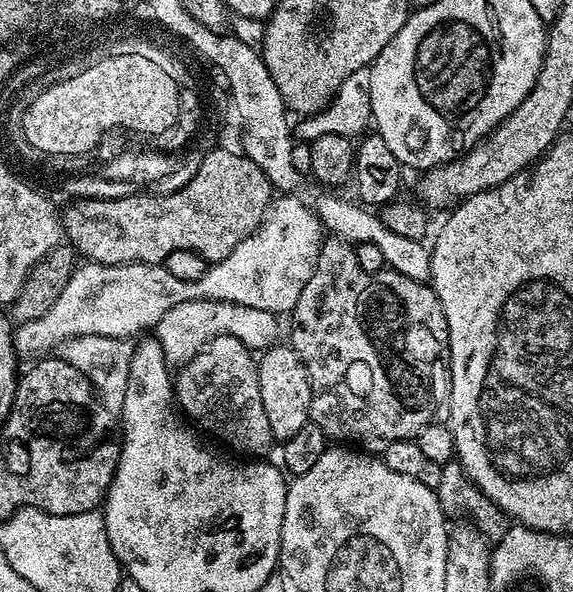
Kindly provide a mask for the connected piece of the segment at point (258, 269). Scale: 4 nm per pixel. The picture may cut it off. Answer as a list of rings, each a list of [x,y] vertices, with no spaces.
[[[285,192],[274,197],[265,212],[265,219],[257,226],[257,231],[246,236],[221,262],[212,263],[205,274],[199,276],[199,280],[179,280],[171,276],[171,272],[167,272],[164,264],[121,262],[117,266],[105,266],[101,262],[86,261],[81,264],[85,266],[79,267],[74,274],[70,273],[66,277],[65,287],[46,314],[20,323],[25,334],[31,332],[31,336],[43,336],[35,338],[35,346],[23,348],[23,356],[35,356],[35,348],[40,348],[42,352],[48,351],[53,342],[57,344],[78,334],[128,339],[129,334],[137,334],[147,326],[156,327],[167,308],[175,308],[175,304],[182,304],[183,301],[213,298],[216,302],[238,302],[278,316],[288,315],[296,306],[303,288],[307,288],[307,280],[311,280],[315,272],[323,241],[323,227],[316,209],[310,203],[308,206],[303,199],[296,198],[297,196],[296,193]]]

